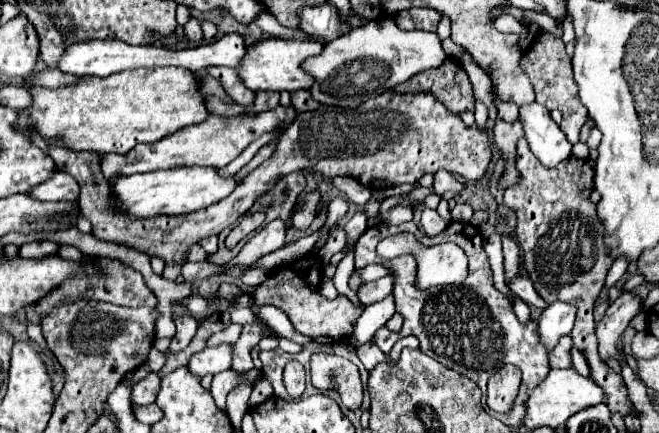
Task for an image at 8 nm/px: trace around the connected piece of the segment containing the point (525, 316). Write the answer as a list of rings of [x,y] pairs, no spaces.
[[[516,297],[513,301],[513,309],[520,322],[523,324],[527,323],[530,319],[530,309],[528,305],[520,298]]]

